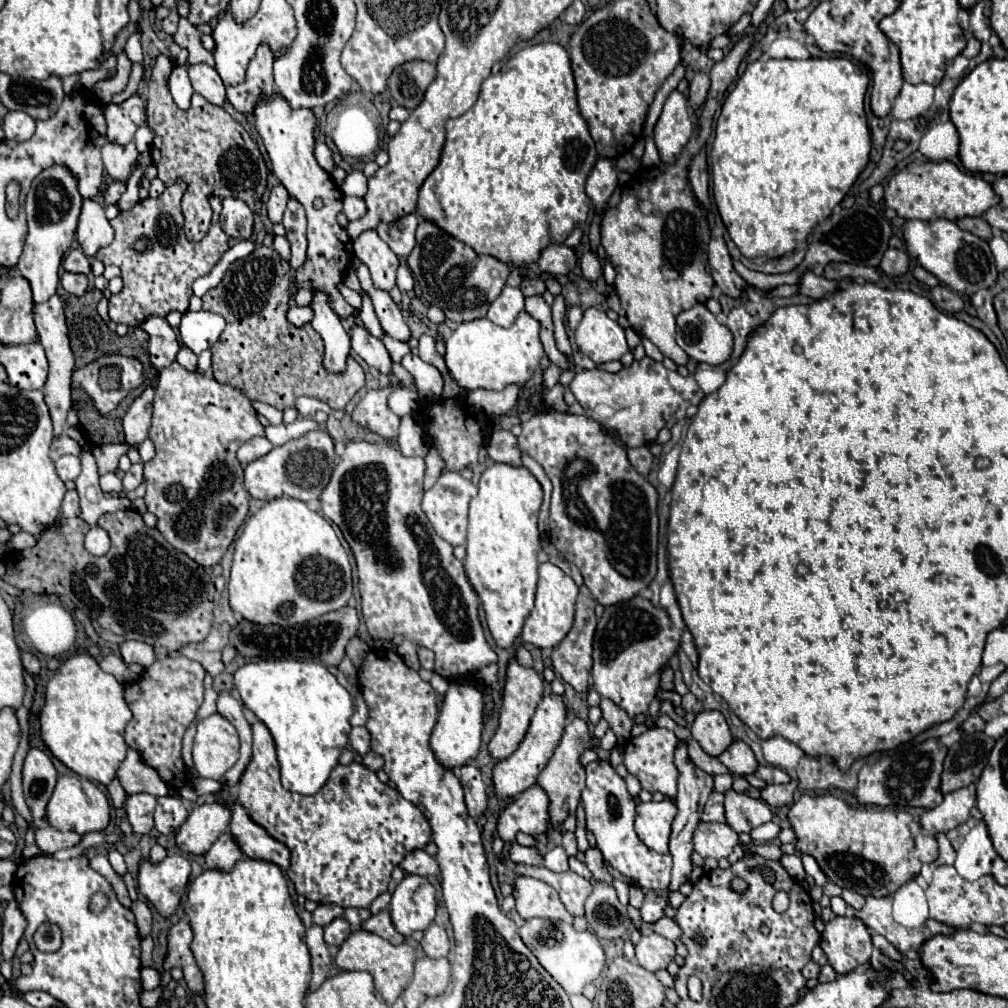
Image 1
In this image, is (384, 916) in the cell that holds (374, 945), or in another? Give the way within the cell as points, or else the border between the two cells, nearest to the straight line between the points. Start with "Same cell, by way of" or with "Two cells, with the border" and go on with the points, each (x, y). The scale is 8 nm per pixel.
Two cells, with the border (361, 929), (373, 932), (380, 936), (380, 938), (384, 938), (384, 940), (388, 940), (388, 942), (395, 945), (402, 944), (402, 942), (407, 940)

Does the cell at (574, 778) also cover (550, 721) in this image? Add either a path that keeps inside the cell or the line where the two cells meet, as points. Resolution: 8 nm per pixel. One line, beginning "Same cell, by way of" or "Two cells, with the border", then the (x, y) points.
Two cells, with the border (537, 783), (540, 772), (548, 764), (560, 743), (569, 718)

